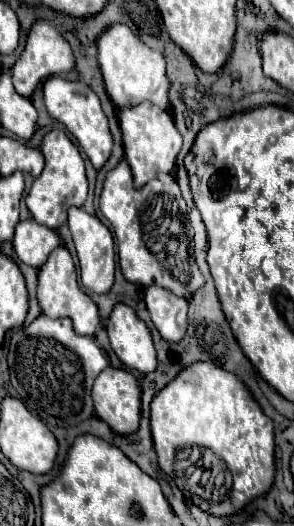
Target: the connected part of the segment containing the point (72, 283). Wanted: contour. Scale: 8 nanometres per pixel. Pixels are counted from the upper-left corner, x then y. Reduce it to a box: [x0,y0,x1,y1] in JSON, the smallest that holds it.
[38,246,100,336]

